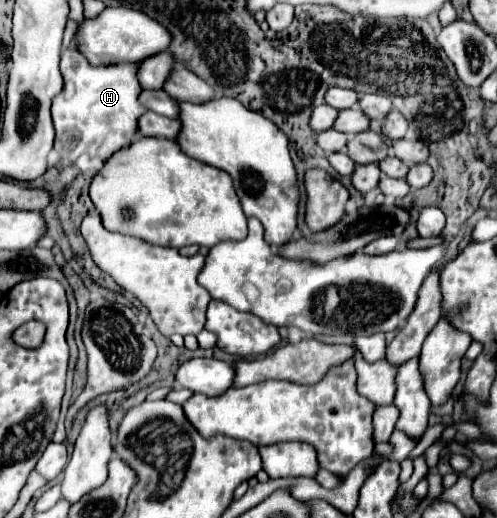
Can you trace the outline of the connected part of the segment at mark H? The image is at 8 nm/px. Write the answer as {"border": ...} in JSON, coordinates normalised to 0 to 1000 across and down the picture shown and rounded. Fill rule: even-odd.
{"border":[[[145,77],[141,89],[125,100],[125,120],[121,120],[121,135],[129,147],[129,166],[125,178],[109,189],[105,197],[105,232],[109,232],[109,247],[113,247],[113,274],[109,274],[109,290],[121,297],[121,309],[129,317],[145,317],[157,309],[157,301],[177,297],[181,305],[201,305],[205,313],[213,313],[229,293],[258,286],[270,270],[282,266],[278,259],[278,228],[298,212],[294,205],[286,205],[278,197],[286,166],[278,158],[278,124],[225,124],[225,127],[185,127],[165,100],[157,97],[157,81]]]}

